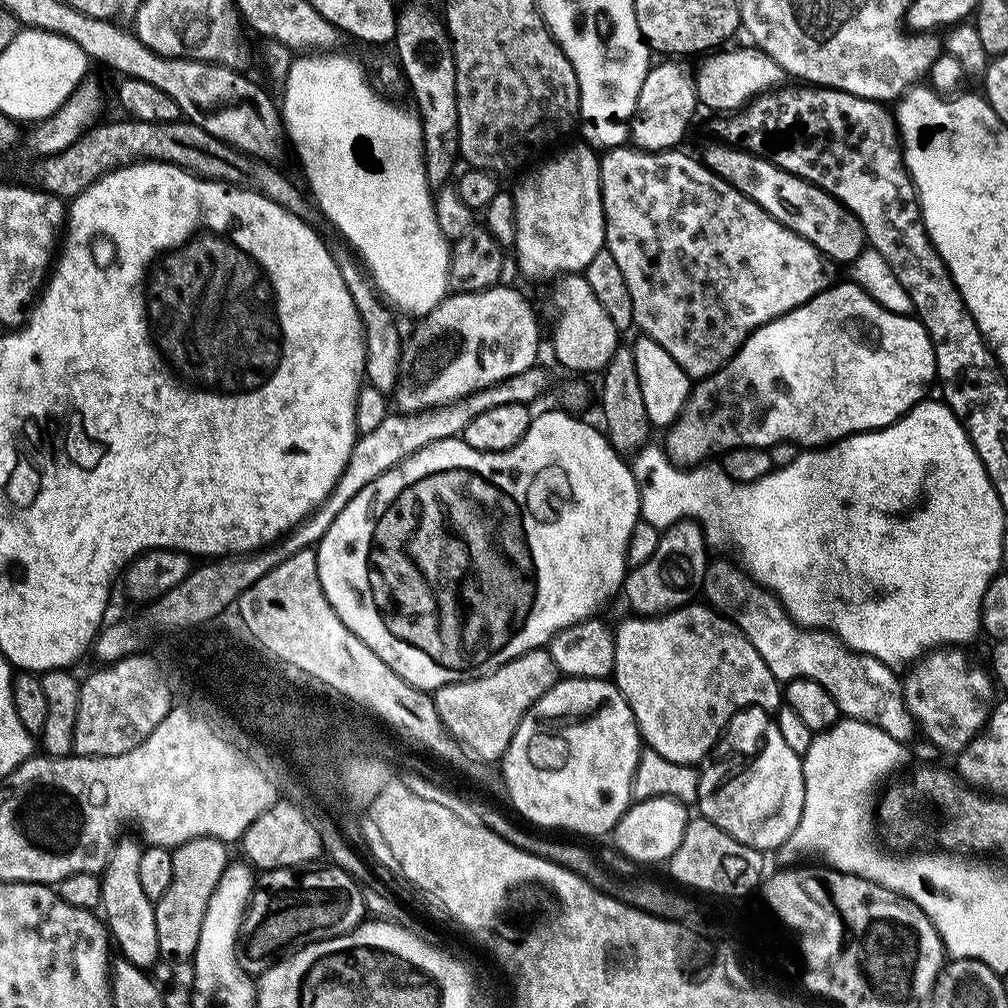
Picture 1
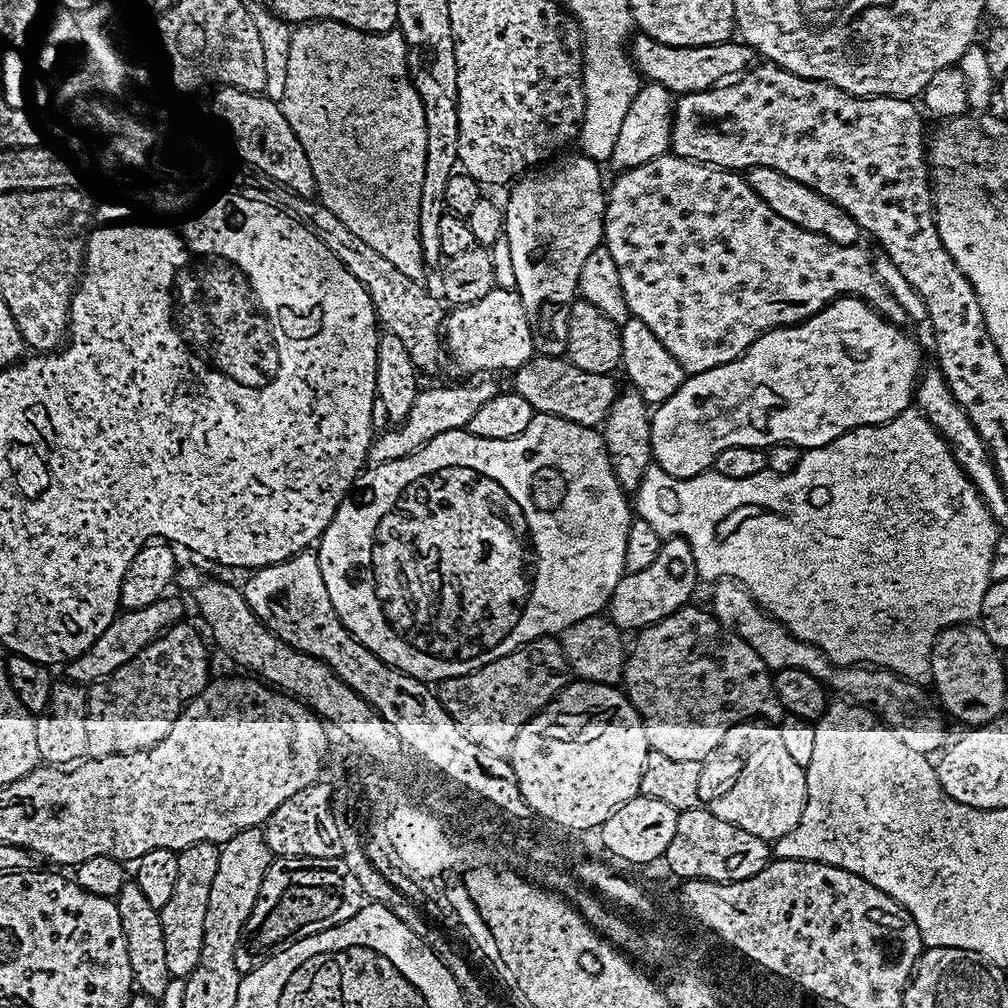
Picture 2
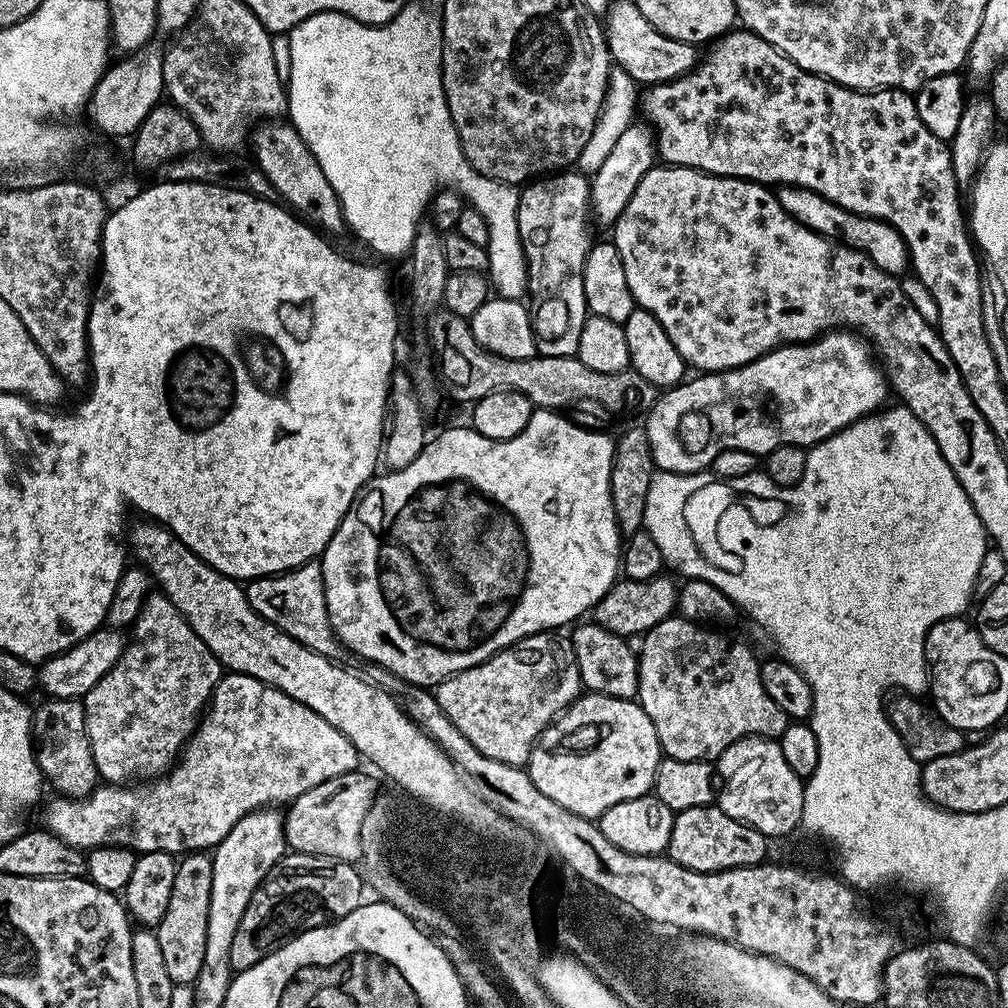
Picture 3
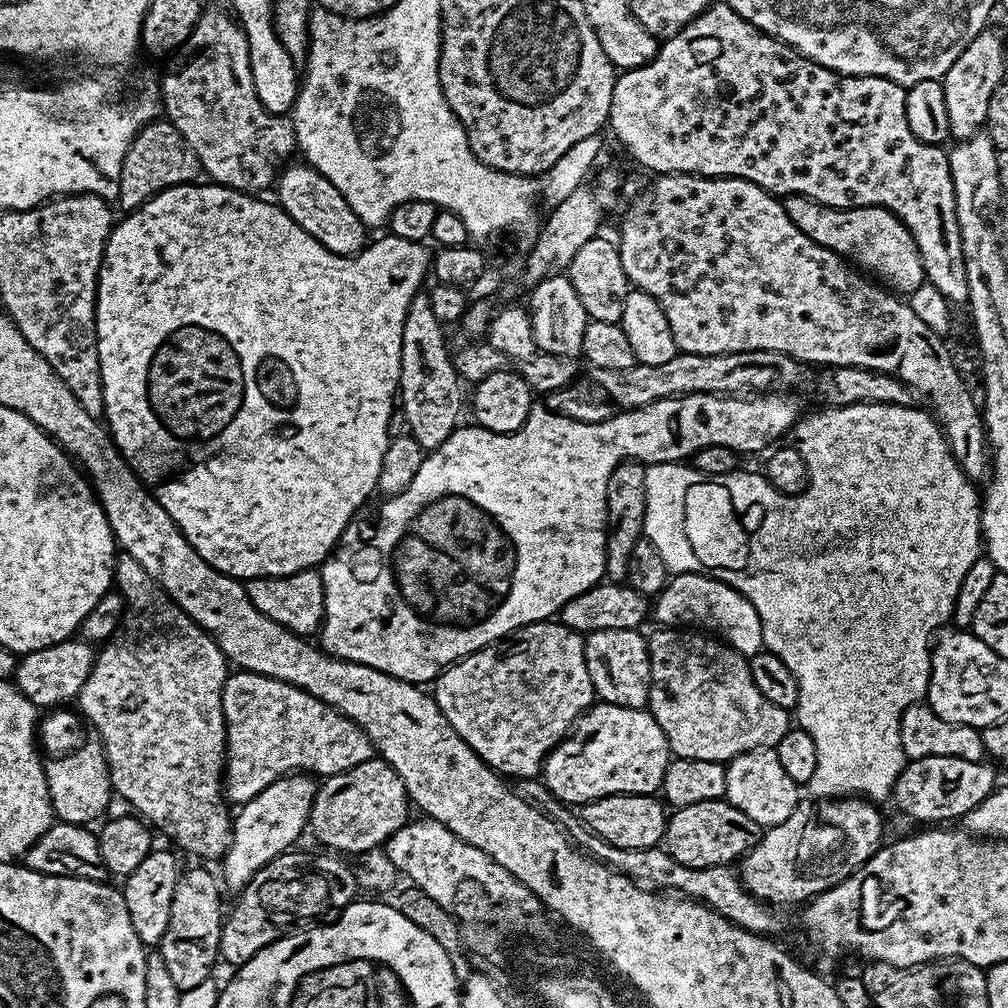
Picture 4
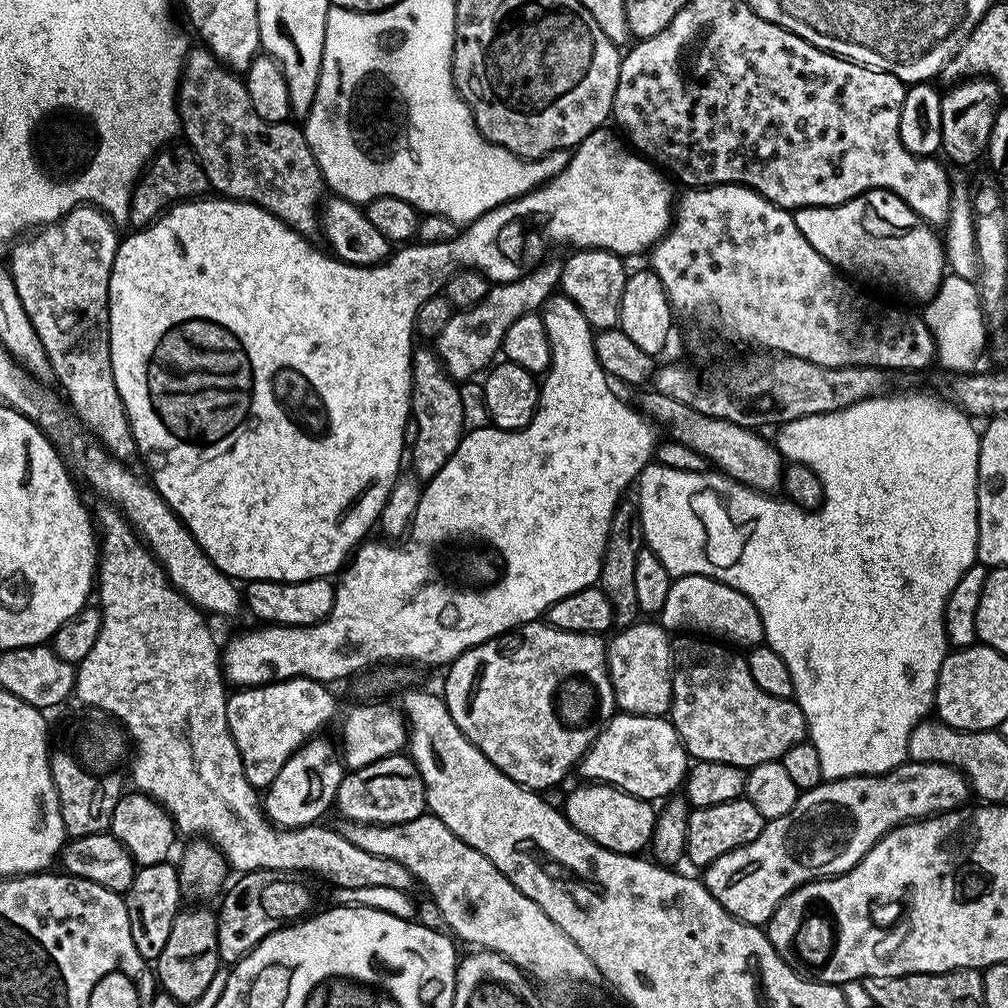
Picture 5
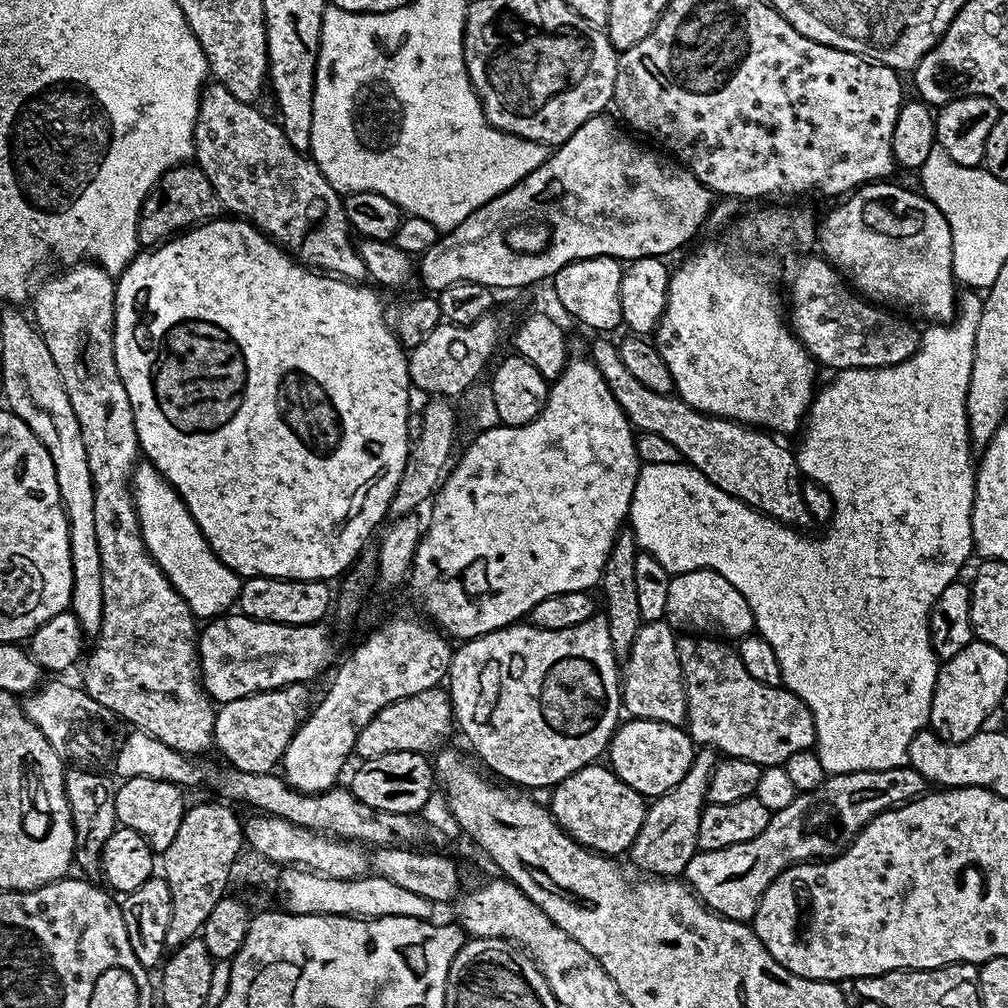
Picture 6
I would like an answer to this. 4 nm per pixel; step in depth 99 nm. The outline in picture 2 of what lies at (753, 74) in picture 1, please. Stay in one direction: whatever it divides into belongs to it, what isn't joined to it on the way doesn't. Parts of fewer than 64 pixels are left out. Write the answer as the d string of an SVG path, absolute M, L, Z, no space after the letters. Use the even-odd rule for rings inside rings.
M636 34L630 40L630 59L636 65L641 77L647 78L654 84L663 84L673 94L683 94L707 92L708 89L717 87L725 78L741 75L753 63L754 53L749 44L743 42L707 44L697 48L675 48L659 44L649 36Z

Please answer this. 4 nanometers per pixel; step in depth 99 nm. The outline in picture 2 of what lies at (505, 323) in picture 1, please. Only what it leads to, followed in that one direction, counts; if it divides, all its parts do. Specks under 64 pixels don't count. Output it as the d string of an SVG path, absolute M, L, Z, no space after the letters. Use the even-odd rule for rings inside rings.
M493 288L486 298L478 298L478 302L473 304L461 304L453 307L447 313L446 323L442 329L446 337L446 348L452 351L452 360L460 368L465 368L468 372L484 372L480 374L496 374L503 368L515 370L524 365L527 360L531 360L534 355L532 347L532 335L530 326L526 318L526 310L522 310L520 296L515 290L507 288Z

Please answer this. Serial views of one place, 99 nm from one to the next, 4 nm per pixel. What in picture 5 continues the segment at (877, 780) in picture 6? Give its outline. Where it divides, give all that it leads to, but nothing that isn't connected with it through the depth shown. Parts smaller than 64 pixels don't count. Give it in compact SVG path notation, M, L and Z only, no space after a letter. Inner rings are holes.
M908 760L905 763L899 764L897 768L892 768L879 776L847 776L841 780L824 780L818 786L801 791L799 795L797 795L794 806L789 812L782 814L778 818L767 821L762 830L762 834L758 834L758 838L754 838L754 842L746 842L742 846L738 846L726 854L722 854L722 858L714 858L714 862L710 862L703 869L704 873L702 873L702 879L706 886L706 890L710 890L710 894L714 894L716 901L720 903L731 916L747 924L764 926L767 925L768 920L774 914L774 910L776 910L780 903L798 886L808 884L812 880L823 880L829 876L841 876L843 872L849 872L854 865L858 862L862 862L864 855L866 855L890 829L897 828L899 824L907 824L910 820L922 820L926 816L937 816L940 812L952 812L955 808L965 807L965 805L969 803L968 796L970 797L968 779L965 778L957 768L952 768L948 764L939 764L938 762Z

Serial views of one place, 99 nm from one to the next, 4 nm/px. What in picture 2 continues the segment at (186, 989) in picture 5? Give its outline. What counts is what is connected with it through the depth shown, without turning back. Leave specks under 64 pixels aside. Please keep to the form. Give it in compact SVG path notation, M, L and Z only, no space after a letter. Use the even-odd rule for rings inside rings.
M195 844L189 848L179 849L176 857L178 878L174 878L174 894L170 894L170 902L166 902L166 906L159 909L162 942L166 948L166 966L169 977L186 978L196 969L202 958L210 886L218 870L219 857L220 848L214 844Z

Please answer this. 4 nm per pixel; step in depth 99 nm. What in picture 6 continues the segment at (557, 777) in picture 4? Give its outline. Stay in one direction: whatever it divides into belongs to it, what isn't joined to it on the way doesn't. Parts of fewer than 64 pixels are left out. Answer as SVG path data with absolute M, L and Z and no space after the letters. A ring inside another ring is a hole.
M628 718L612 733L606 760L612 773L622 778L626 786L645 798L655 798L678 786L678 782L686 778L686 770L690 770L693 755L692 737L683 727L666 722Z

